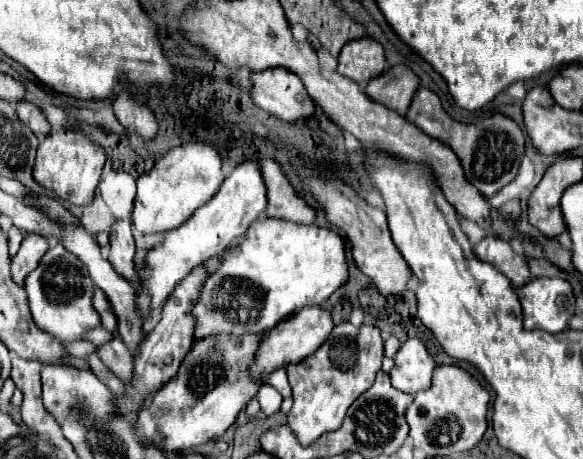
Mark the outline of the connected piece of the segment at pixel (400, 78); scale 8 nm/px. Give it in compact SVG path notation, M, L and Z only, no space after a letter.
M393 66L381 76L369 80L365 94L385 108L405 116L417 88L419 78L407 66Z

